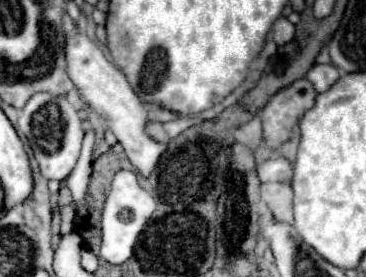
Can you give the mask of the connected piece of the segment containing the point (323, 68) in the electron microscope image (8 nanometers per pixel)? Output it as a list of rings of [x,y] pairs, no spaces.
[[[315,64],[307,72],[307,78],[313,82],[317,92],[325,92],[325,90],[329,90],[337,82],[339,70],[335,66],[331,66],[331,64]]]

